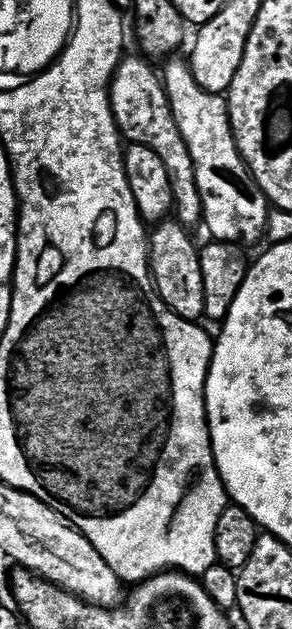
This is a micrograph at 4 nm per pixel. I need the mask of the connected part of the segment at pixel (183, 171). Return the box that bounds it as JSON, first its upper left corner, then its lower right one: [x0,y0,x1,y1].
[109,58,203,230]

